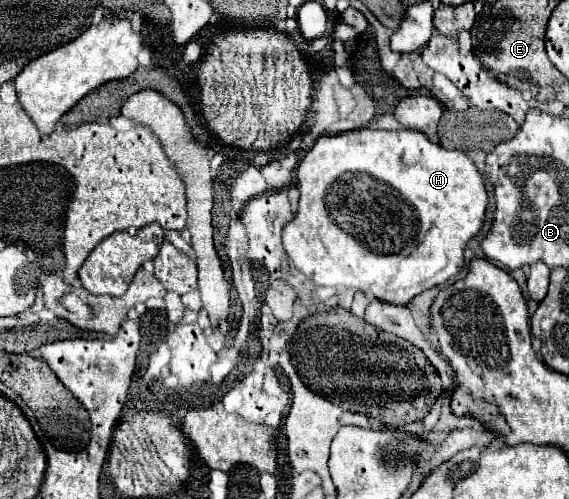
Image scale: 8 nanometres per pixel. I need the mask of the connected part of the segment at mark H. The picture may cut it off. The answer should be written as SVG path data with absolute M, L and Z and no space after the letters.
M362 128L362 130L352 130L344 134L326 134L320 136L314 146L306 152L306 156L300 160L296 168L296 178L298 178L298 190L300 190L300 202L298 202L298 212L296 216L284 226L282 232L282 242L286 254L292 258L296 268L306 274L310 280L314 280L320 286L344 286L344 288L354 288L364 294L372 294L374 298L390 304L400 304L404 306L410 302L414 296L418 296L424 290L430 290L432 286L444 284L448 278L456 276L466 260L464 260L464 250L468 242L482 230L484 218L486 218L486 208L488 208L488 190L484 186L482 174L476 168L476 164L458 150L446 150L440 144L430 142L422 132L416 130L372 130L372 128Z

